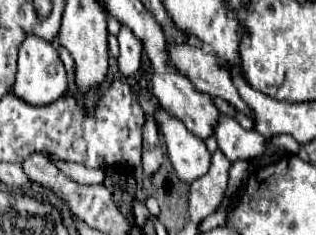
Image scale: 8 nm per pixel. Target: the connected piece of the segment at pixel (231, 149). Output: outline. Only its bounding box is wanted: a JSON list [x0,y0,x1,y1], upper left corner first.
[214,114,268,162]

